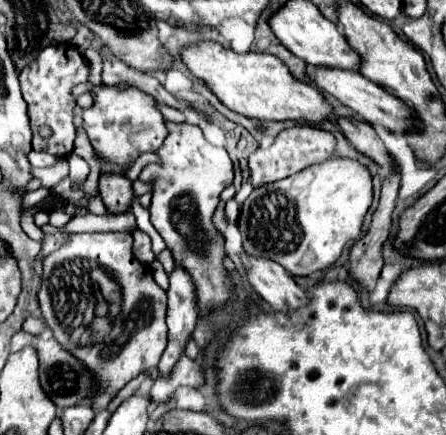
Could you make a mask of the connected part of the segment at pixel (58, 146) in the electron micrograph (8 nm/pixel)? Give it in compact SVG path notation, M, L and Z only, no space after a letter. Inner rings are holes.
M49 44L39 58L23 68L19 74L22 96L27 102L27 114L29 114L30 126L33 133L33 150L49 150L49 154L63 152L63 156L71 154L73 150L73 140L75 140L75 126L73 126L73 108L75 108L75 98L71 94L73 86L87 82L89 80L89 64L85 58L79 54L69 44ZM39 126L49 126L53 130L49 140L43 140L37 134Z

